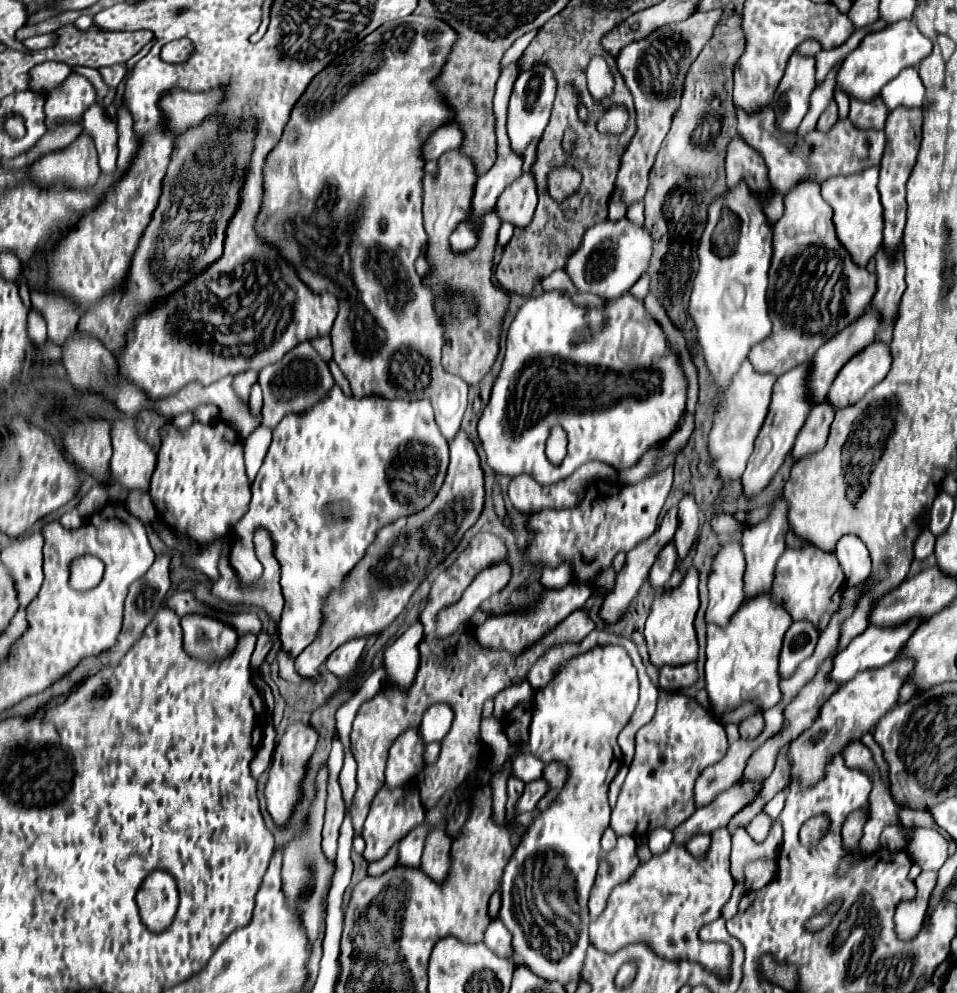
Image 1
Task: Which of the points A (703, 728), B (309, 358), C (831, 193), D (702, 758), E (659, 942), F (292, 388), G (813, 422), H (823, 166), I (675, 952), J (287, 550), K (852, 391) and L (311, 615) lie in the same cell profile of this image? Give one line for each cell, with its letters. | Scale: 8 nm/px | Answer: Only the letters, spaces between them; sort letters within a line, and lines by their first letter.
A D
B F
C
E I
G
H
J L
K

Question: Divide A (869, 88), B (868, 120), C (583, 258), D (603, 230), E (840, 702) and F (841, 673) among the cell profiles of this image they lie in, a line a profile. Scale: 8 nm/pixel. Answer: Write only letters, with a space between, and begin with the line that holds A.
A
B
C D
E
F

